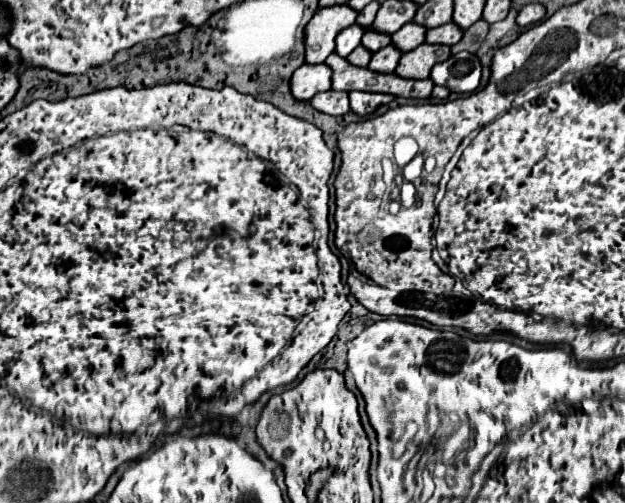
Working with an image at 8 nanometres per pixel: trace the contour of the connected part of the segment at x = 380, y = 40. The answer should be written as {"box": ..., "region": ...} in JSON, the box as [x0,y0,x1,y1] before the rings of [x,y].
{"box":[361,28,391,52],"region":[[[371,28],[363,34],[363,40],[361,44],[371,50],[371,52],[377,52],[379,48],[387,46],[391,42],[391,34],[385,34],[385,32],[371,32]]]}

